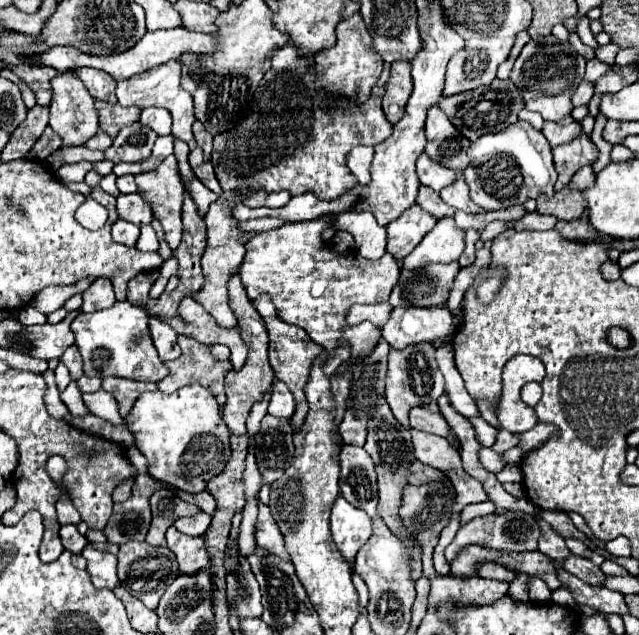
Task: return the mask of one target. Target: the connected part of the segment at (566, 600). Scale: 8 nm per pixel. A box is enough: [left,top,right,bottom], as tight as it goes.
[553,586,576,608]

